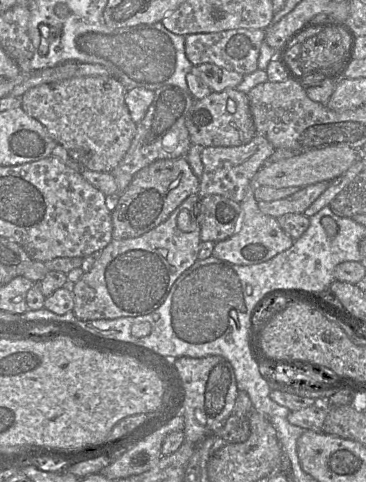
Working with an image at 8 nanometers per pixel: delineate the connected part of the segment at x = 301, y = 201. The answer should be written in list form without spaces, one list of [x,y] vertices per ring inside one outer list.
[[[322,181],[301,188],[298,192],[271,202],[257,201],[259,210],[265,215],[275,219],[278,217],[294,213],[304,214],[311,204],[327,189],[330,182]]]

